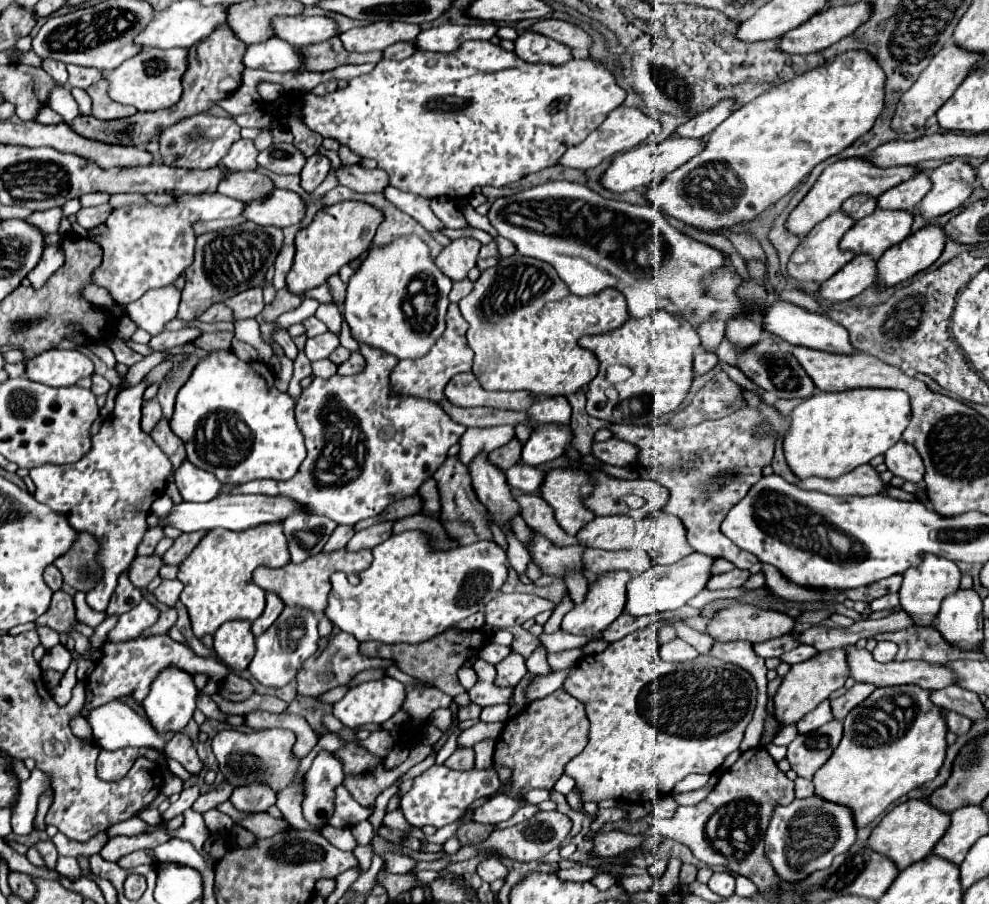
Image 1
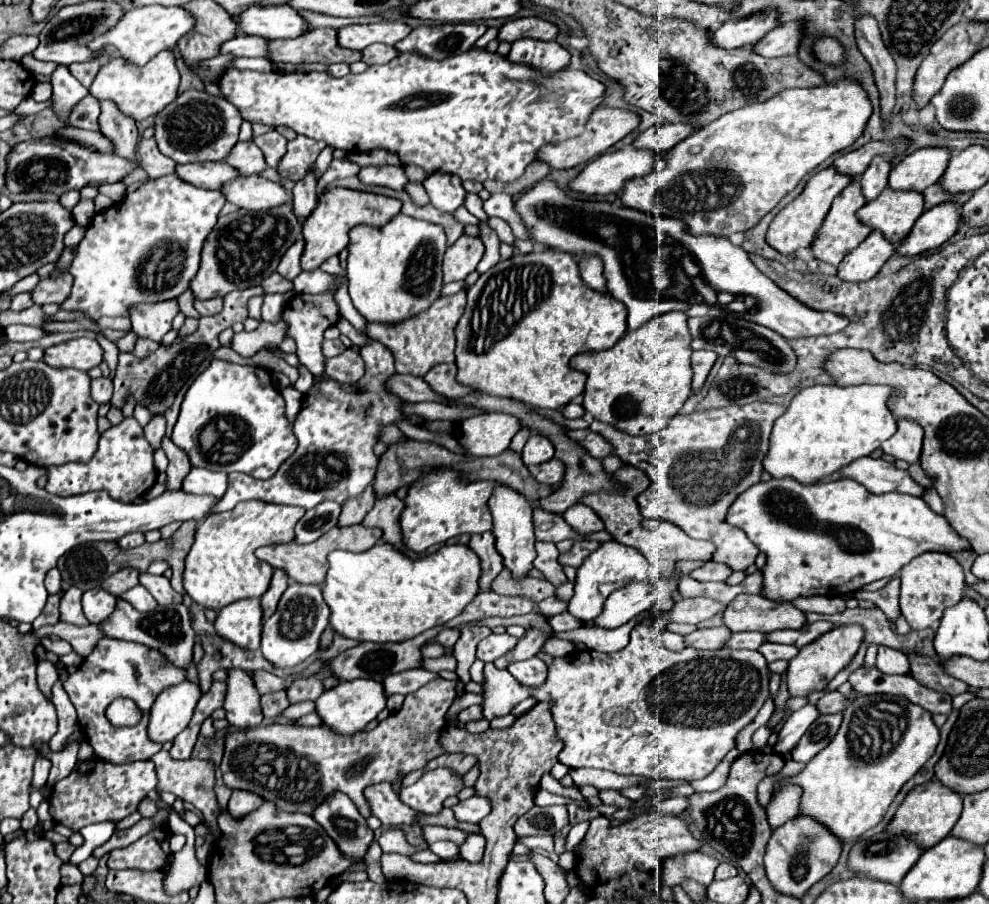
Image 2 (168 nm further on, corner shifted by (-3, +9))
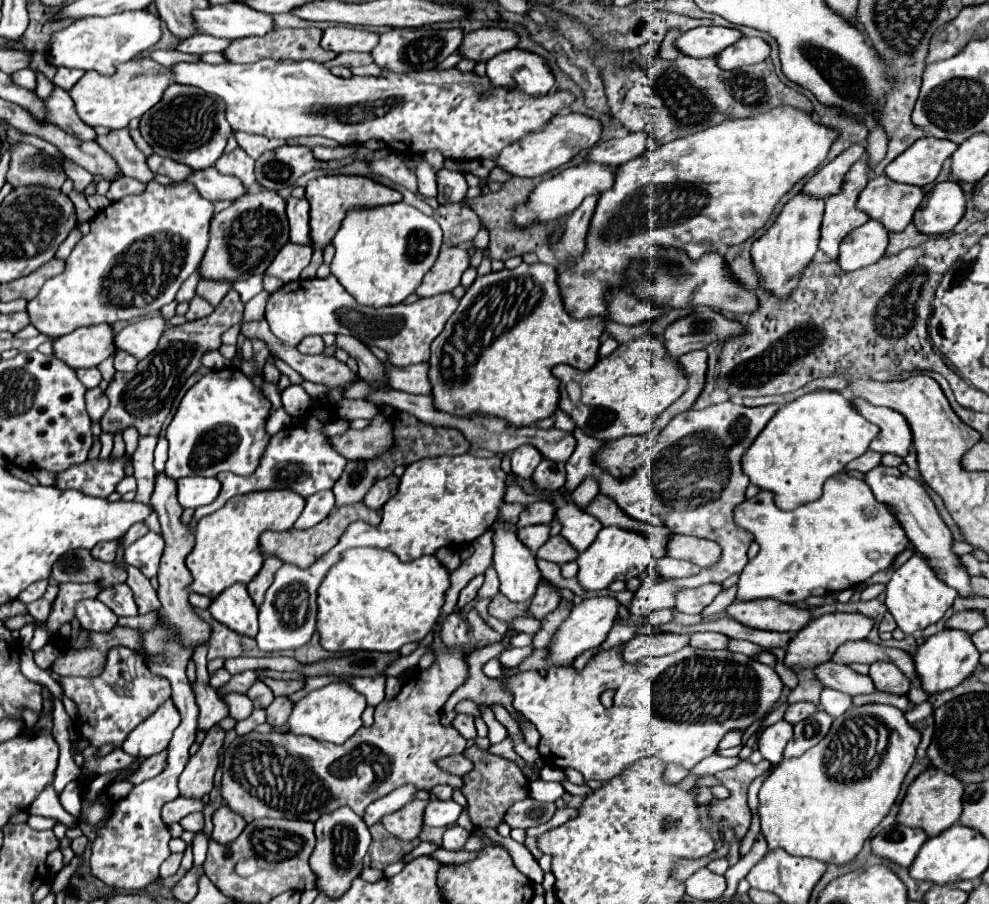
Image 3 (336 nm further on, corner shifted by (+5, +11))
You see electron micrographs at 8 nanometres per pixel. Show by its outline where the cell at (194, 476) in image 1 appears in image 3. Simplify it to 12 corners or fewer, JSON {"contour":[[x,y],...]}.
{"contour":[[218,478],[178,480],[182,508],[210,504],[220,492]]}

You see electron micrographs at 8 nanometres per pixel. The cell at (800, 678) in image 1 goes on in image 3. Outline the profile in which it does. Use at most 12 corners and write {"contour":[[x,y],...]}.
{"contour":[[826,614],[794,634],[786,668],[816,668],[874,620]]}

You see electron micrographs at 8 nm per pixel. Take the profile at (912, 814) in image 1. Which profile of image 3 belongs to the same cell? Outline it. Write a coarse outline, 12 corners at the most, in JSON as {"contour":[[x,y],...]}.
{"contour":[[928,768],[896,822],[938,836],[962,814],[964,784]]}

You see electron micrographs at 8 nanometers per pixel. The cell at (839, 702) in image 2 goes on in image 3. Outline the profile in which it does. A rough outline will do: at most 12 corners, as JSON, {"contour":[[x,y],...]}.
{"contour":[[798,702],[788,708],[784,720],[790,724],[818,712],[814,702]]}

